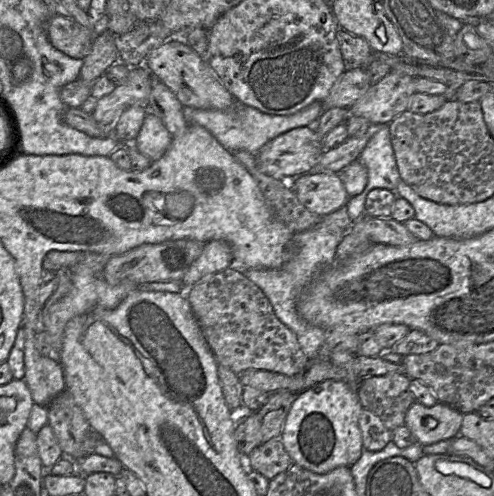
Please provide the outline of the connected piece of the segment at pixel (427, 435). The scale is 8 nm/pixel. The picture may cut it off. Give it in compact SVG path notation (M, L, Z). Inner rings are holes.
M414 402L405 415L405 426L417 443L424 446L459 436L463 416L460 411L444 403L426 407Z

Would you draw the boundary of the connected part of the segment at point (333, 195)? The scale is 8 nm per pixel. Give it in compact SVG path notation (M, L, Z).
M305 173L290 181L290 187L309 211L322 216L345 206L351 198L335 173Z

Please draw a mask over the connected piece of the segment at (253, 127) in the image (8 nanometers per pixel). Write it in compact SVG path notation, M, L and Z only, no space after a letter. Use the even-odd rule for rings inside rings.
M321 100L315 101L291 115L272 115L263 113L256 108L237 101L223 110L183 107L183 112L189 124L199 125L207 129L227 150L231 152L246 150L251 153L258 153L265 144L284 132L302 126L312 127L323 112L323 104Z

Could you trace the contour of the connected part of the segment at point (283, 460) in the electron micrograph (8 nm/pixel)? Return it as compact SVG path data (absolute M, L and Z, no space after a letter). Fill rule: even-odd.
M279 438L255 447L246 459L248 469L255 470L268 480L288 470L293 464Z

